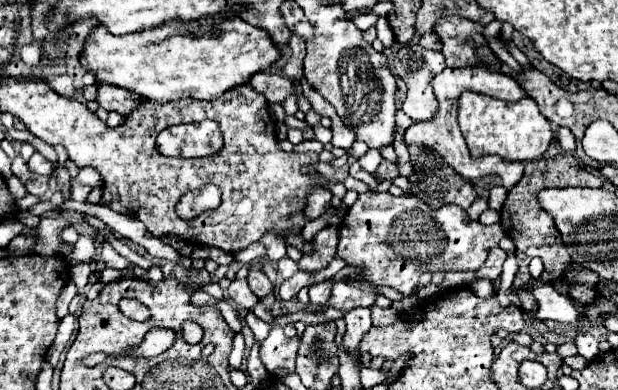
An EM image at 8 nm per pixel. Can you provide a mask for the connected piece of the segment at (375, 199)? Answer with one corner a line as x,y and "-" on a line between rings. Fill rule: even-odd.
367,192
359,194
357,202
347,210
341,226
339,226
339,244
337,244
337,258
345,262
345,266
355,268
355,274
347,274
345,280
367,280
373,286
391,286
399,290
403,296
411,296
419,284
419,276
423,272
437,272
437,270
479,270
487,258
489,248
497,246
503,238
501,224
483,226
467,216
465,210
459,206
443,206
441,210
429,210
419,198
409,194
405,196
391,196
389,192

